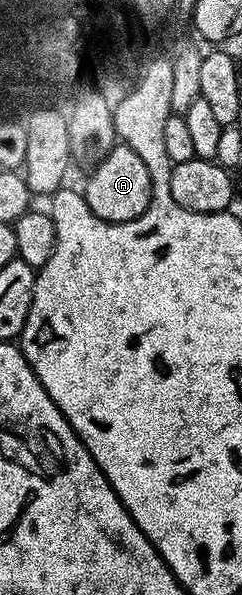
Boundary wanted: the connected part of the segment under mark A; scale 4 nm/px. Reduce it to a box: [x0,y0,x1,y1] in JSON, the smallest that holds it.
[82,145,151,223]

